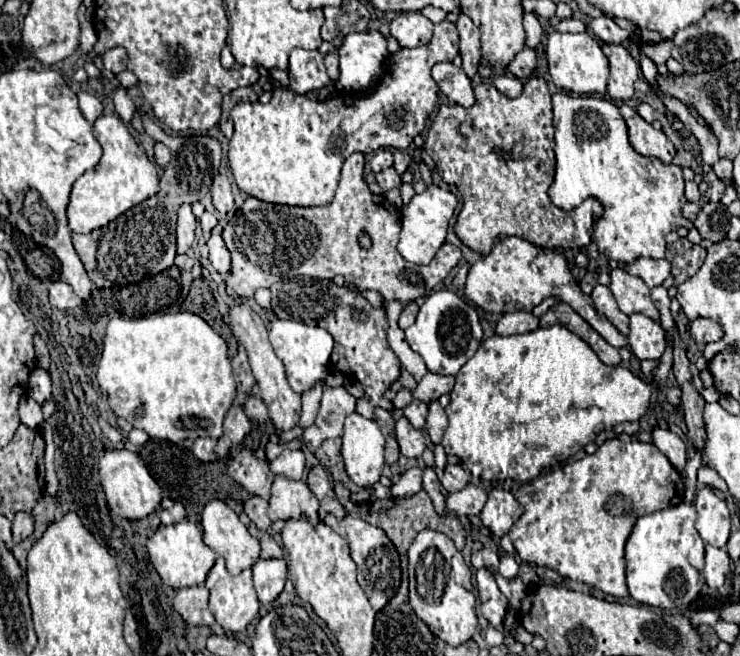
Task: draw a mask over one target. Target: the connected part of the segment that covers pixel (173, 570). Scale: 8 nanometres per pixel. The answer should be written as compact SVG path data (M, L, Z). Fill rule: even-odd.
M180 521L174 525L158 527L148 537L146 549L148 549L150 561L152 561L154 569L158 571L162 583L172 589L204 585L204 579L216 561L216 553L210 547L206 547L202 541L202 529L190 521Z

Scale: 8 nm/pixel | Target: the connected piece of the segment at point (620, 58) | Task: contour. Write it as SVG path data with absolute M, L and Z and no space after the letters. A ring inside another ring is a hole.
M604 43L602 51L610 61L608 95L620 101L630 99L634 95L634 81L638 79L638 63L622 45Z

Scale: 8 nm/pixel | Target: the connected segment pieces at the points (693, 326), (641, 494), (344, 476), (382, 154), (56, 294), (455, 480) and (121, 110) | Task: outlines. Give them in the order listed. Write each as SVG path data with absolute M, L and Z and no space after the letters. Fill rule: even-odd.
M694 319L690 323L690 335L694 337L696 343L712 343L712 341L720 341L724 337L724 331L712 319Z
M610 439L600 445L596 453L586 455L580 461L554 467L544 475L538 475L536 479L524 483L516 491L516 499L524 505L526 511L512 525L508 537L512 539L524 563L548 567L566 579L582 581L618 599L628 597L624 545L630 537L630 531L638 517L662 511L682 501L680 481L680 473L670 465L668 457L662 455L654 445L642 443L638 439Z
M326 439L324 443L322 443L322 447L318 447L316 449L316 459L332 473L332 477L334 479L338 479L344 487L348 487L352 493L356 493L356 491L360 491L354 483L352 483L352 479L348 477L348 473L346 473L346 469L344 469L344 459L342 459L342 453L340 453L340 447L342 447L342 441L340 439Z
M380 149L378 153L372 155L372 159L370 159L370 169L372 169L374 173L378 173L378 171L382 171L382 169L386 169L386 167L392 167L392 153Z
M54 281L50 285L50 305L56 309L74 309L82 305L82 299L64 281Z
M448 464L444 469L444 477L440 479L440 483L448 493L456 493L456 491L462 491L470 479L471 473L462 467L462 464Z
M118 85L118 87L112 89L112 99L114 99L116 113L118 113L124 121L130 121L132 115L134 115L134 111L136 111L136 107L134 107L128 91L126 91L122 85Z

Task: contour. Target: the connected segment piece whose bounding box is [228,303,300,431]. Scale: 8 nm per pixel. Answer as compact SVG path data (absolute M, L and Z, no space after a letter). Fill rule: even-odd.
M234 303L230 307L230 313L228 313L228 325L230 325L234 337L238 339L238 343L242 343L246 353L248 353L250 367L252 367L252 373L254 373L254 377L258 381L260 395L262 395L262 399L264 399L264 403L268 407L270 421L280 431L292 429L294 425L298 425L298 419L300 419L300 395L286 381L282 361L276 357L276 353L274 353L274 349L272 349L272 345L268 341L268 331L266 331L266 325L264 325L262 317L250 305Z

